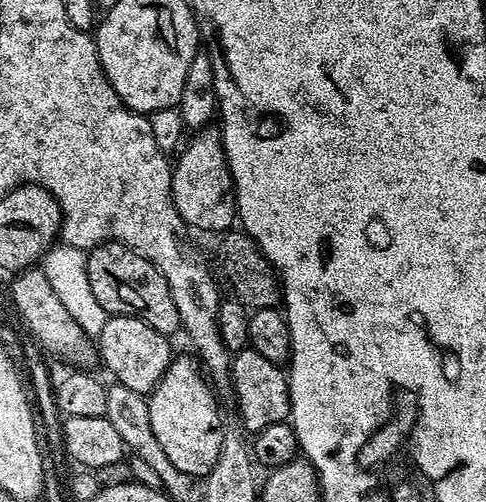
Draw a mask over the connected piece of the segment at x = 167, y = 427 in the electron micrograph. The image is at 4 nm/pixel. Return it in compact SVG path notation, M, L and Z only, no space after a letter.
M173 356L167 371L152 390L148 397L150 427L154 427L154 435L158 443L162 443L162 451L166 451L166 459L170 459L178 471L204 479L214 463L218 463L224 421L220 417L218 398L197 358L192 357Z

